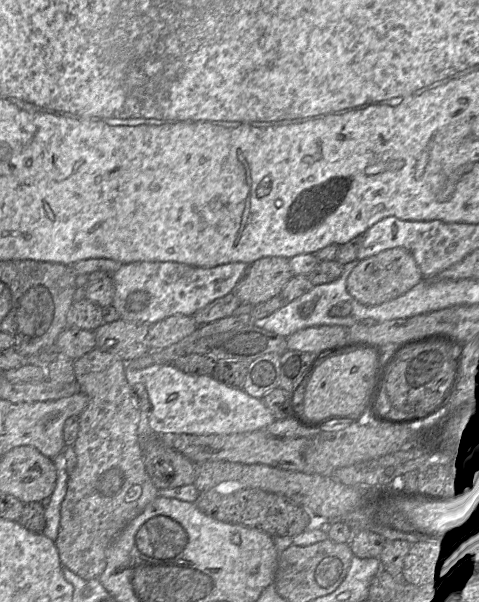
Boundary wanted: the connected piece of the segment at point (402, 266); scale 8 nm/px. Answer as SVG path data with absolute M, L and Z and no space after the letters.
M396 247L370 256L351 271L347 291L364 305L379 305L406 293L424 279L413 255L405 248Z

